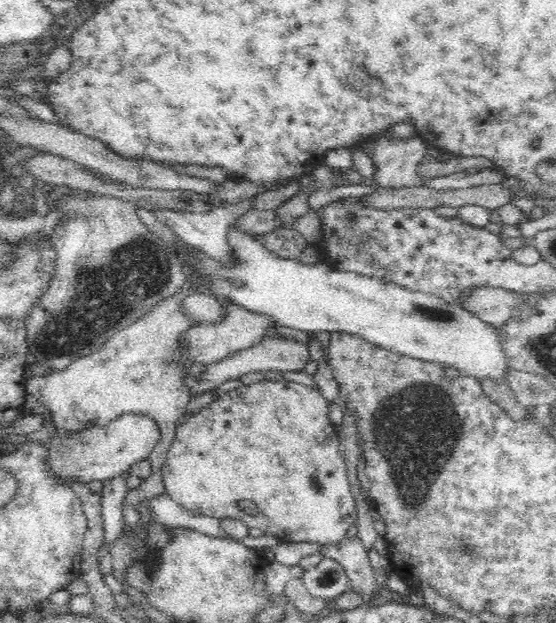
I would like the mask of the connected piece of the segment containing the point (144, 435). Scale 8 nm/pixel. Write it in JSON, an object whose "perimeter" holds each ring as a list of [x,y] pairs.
{"perimeter":[[[125,413],[108,425],[94,425],[82,431],[56,428],[58,431],[46,445],[46,466],[58,480],[68,486],[72,485],[74,480],[86,484],[90,481],[106,482],[124,472],[128,473],[131,465],[147,460],[161,438],[156,421],[148,415],[138,413]]]}

